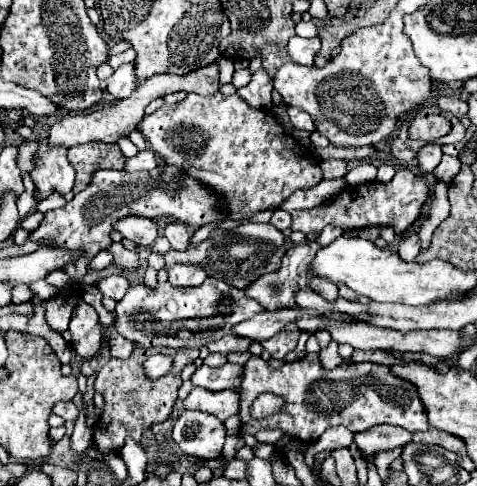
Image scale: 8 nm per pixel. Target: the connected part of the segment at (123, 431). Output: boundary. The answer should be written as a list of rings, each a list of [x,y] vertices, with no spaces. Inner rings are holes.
[[[136,347],[128,359],[110,359],[98,373],[94,381],[94,389],[104,397],[104,409],[100,413],[98,423],[94,425],[94,443],[100,453],[116,453],[120,455],[120,449],[124,447],[126,439],[140,441],[144,431],[148,431],[152,425],[162,423],[170,417],[172,407],[176,403],[178,389],[182,385],[180,371],[186,363],[192,363],[198,357],[198,349],[172,349],[172,347],[152,347],[152,349],[140,349]],[[154,353],[166,353],[174,359],[174,367],[168,375],[160,377],[158,381],[148,379],[142,373],[142,363],[146,357]]]

